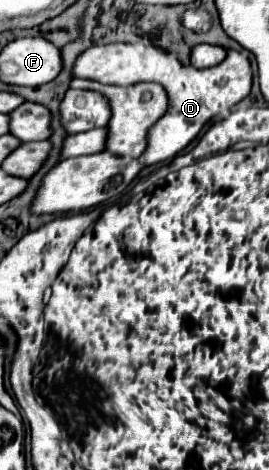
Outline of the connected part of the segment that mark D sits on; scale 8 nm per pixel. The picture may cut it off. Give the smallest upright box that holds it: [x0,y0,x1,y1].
[74,36,252,165]

